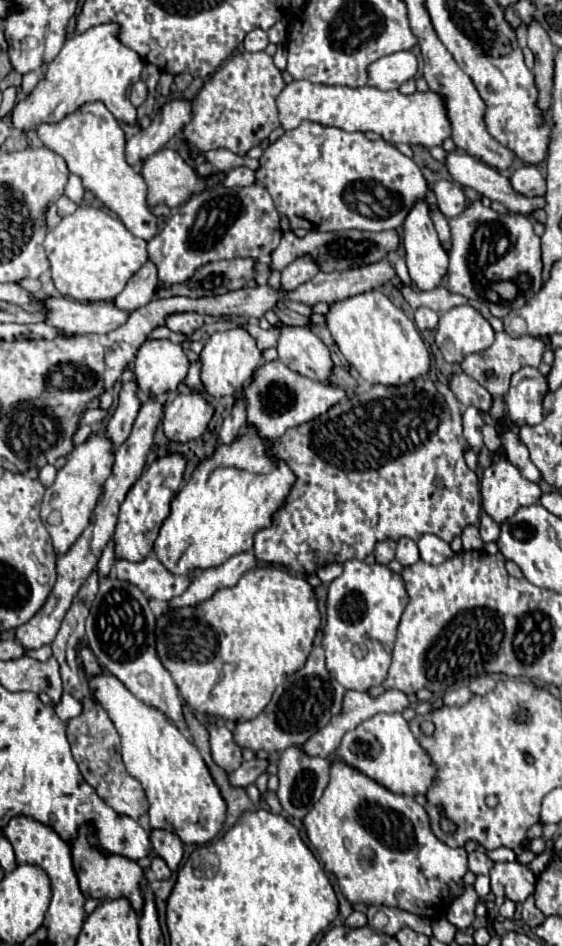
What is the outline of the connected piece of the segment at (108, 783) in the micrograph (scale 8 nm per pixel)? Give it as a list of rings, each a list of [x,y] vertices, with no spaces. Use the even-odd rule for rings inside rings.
[[[88,695],[82,697],[82,713],[66,723],[66,733],[68,733],[68,741],[72,745],[74,761],[78,763],[84,779],[96,789],[98,797],[104,799],[120,815],[138,819],[142,813],[146,813],[148,801],[146,801],[144,789],[134,777],[130,777],[126,773],[120,751],[118,751],[120,737],[118,737],[112,721],[108,719],[106,711],[102,709],[102,705],[96,703]]]

